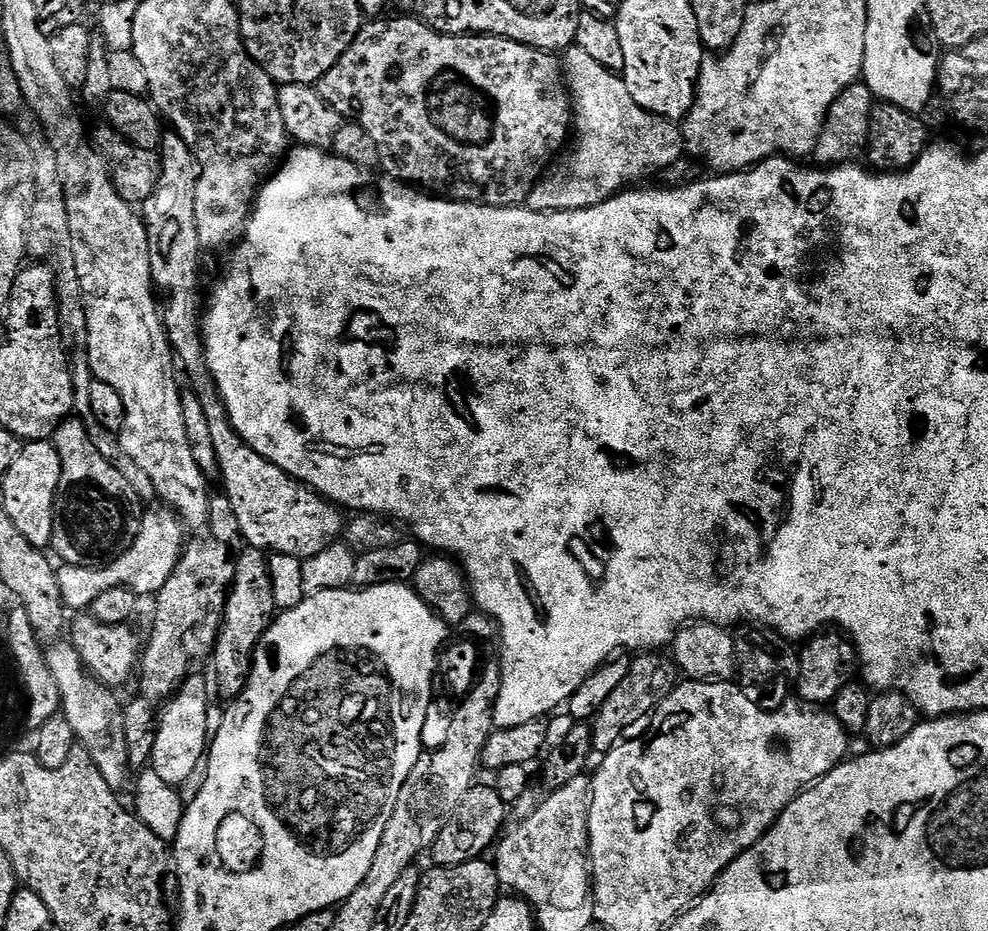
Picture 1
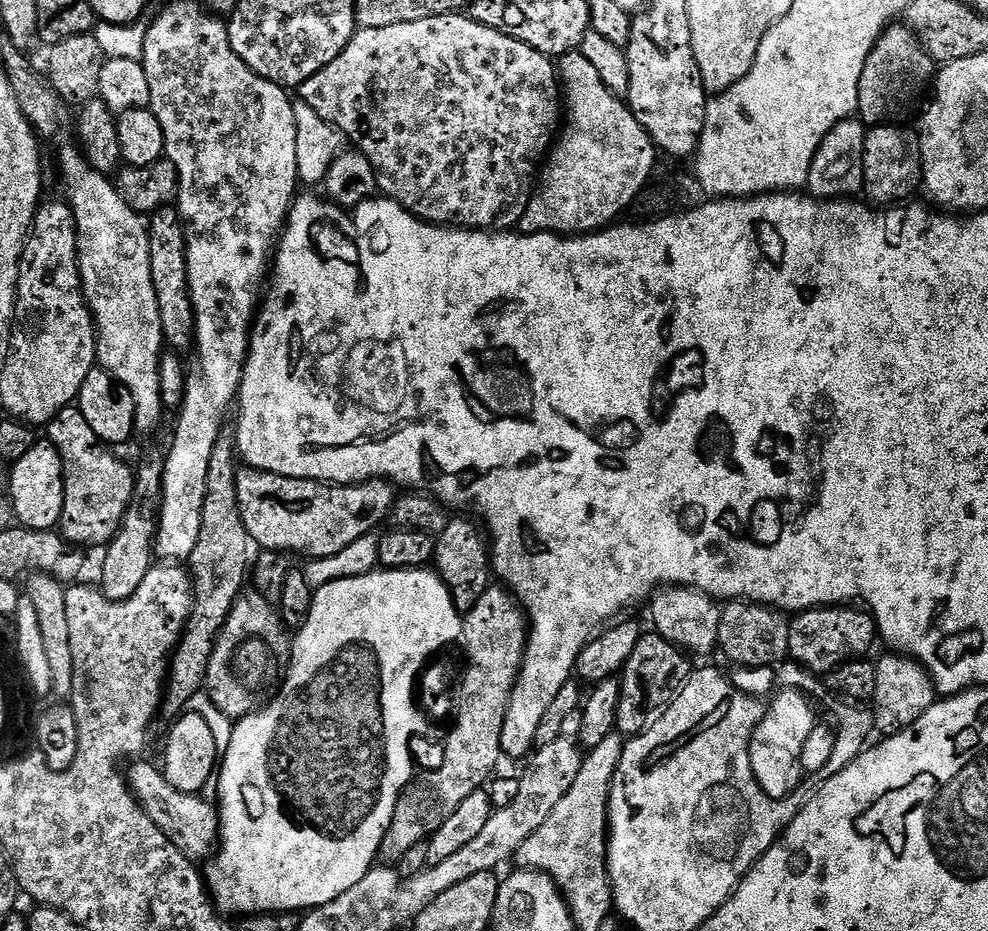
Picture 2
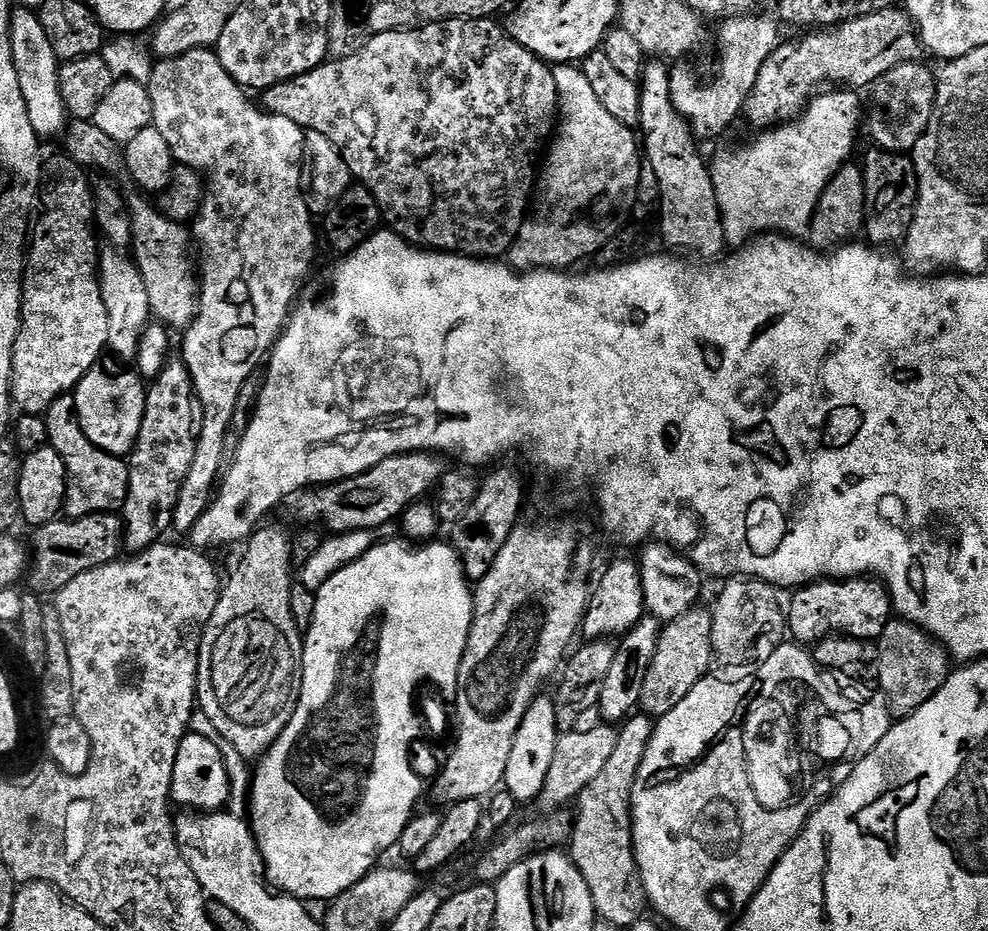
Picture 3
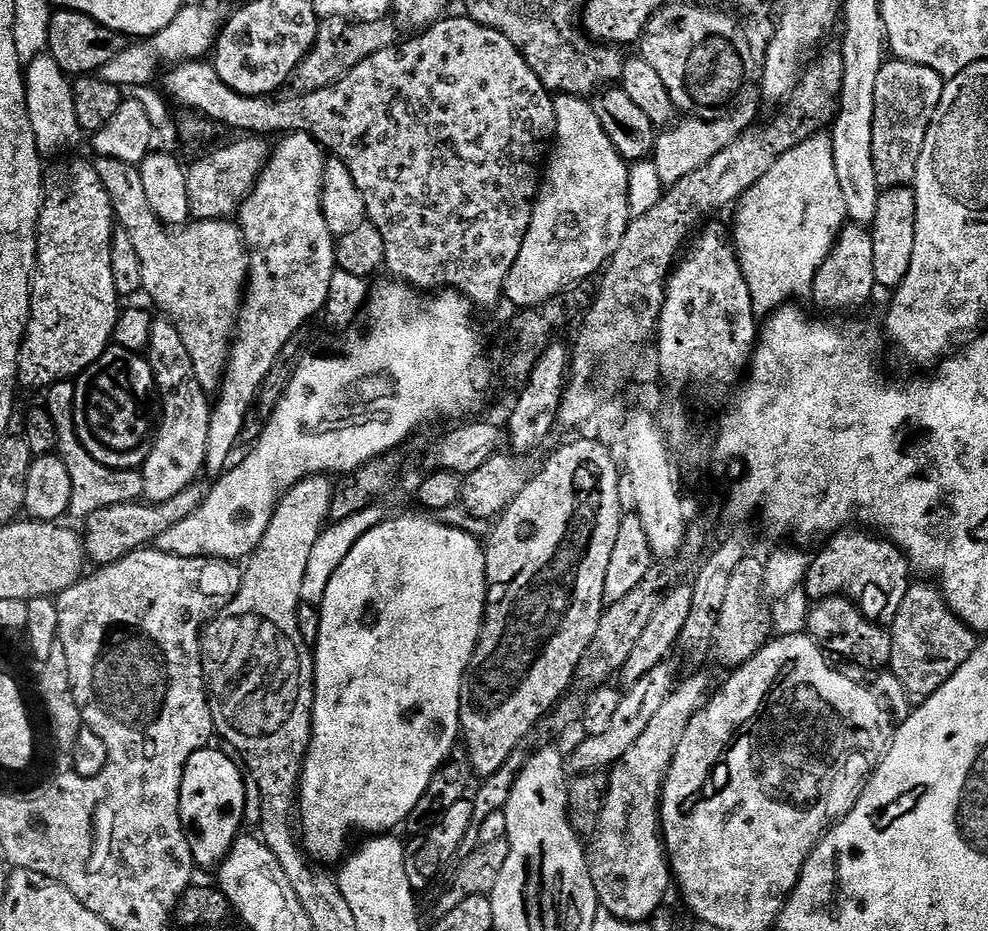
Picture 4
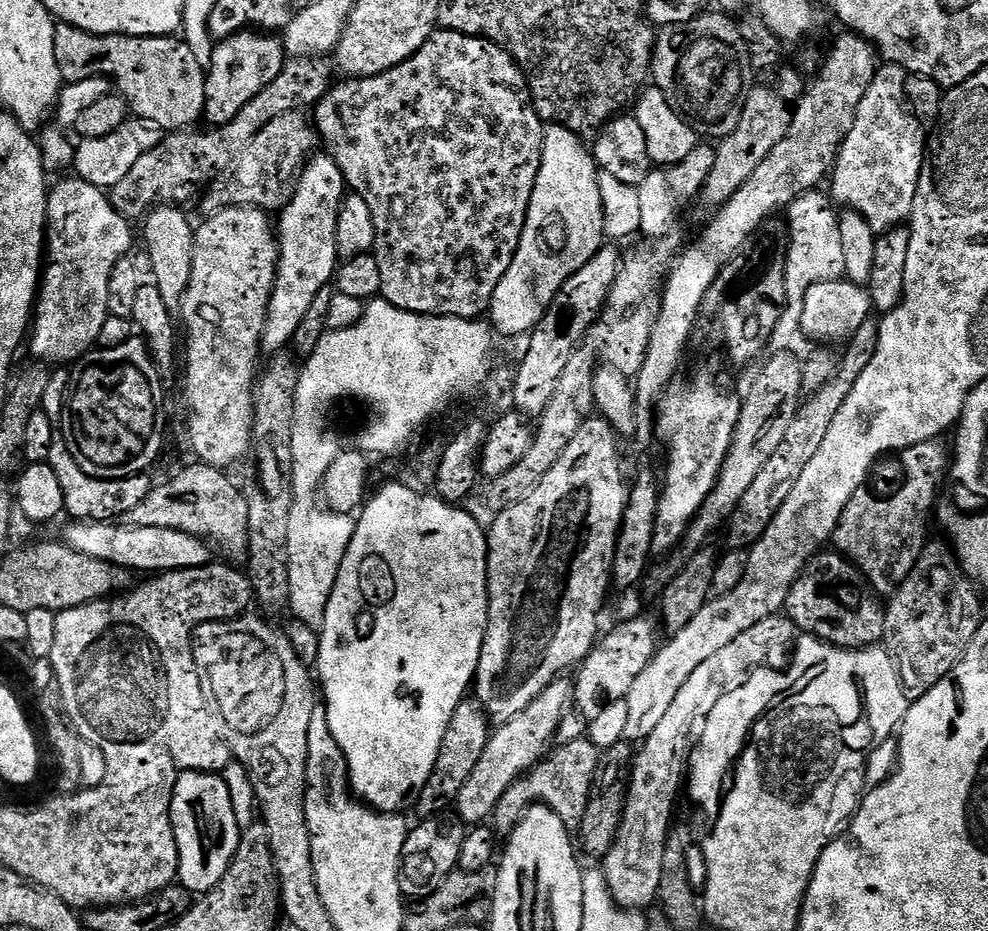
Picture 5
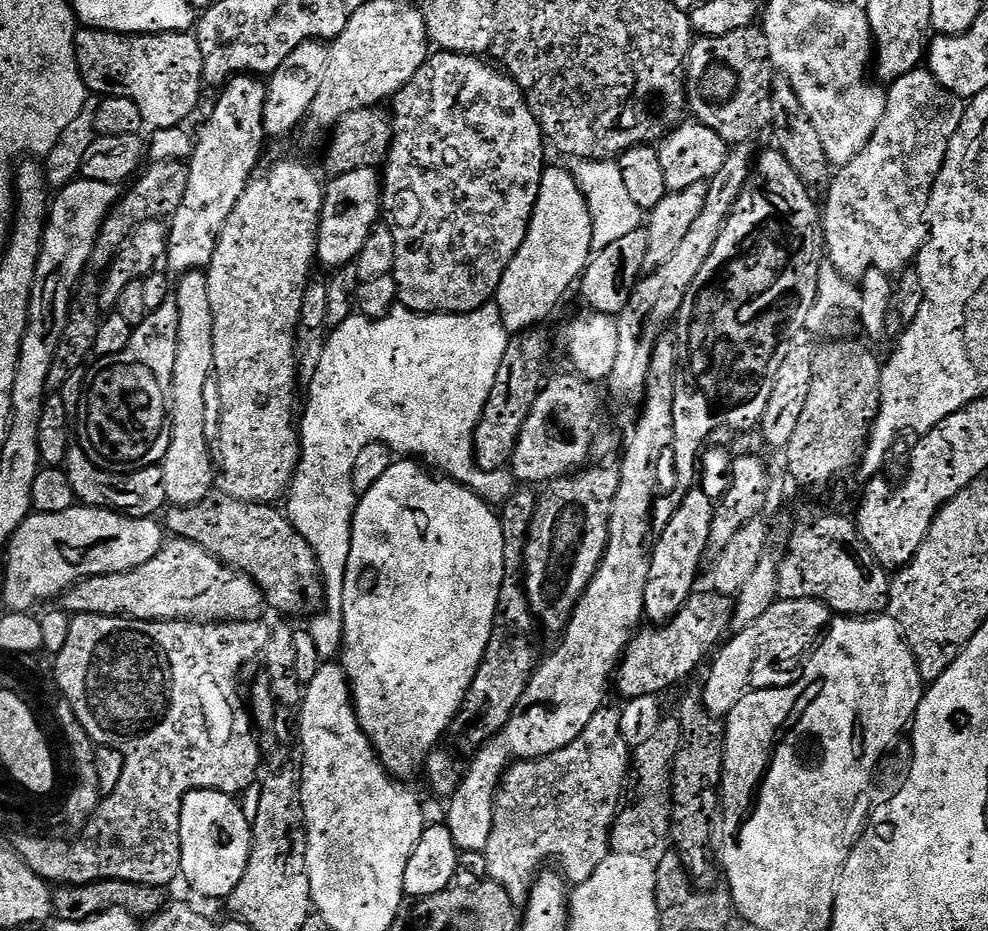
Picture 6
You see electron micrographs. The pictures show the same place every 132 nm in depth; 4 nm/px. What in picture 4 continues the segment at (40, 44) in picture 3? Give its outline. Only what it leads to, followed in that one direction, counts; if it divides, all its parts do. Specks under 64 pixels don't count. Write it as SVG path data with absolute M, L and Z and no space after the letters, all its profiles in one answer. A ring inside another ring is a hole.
M41 54L35 56L30 61L27 61L26 71L24 72L24 89L26 90L26 110L28 111L28 117L30 118L30 126L34 130L34 142L36 143L36 149L40 151L41 157L48 158L48 156L56 156L52 158L60 158L65 154L71 153L68 152L76 143L82 139L82 133L80 127L78 126L78 118L74 114L74 94L72 93L73 81L65 74L64 71L58 66L58 62L50 54Z

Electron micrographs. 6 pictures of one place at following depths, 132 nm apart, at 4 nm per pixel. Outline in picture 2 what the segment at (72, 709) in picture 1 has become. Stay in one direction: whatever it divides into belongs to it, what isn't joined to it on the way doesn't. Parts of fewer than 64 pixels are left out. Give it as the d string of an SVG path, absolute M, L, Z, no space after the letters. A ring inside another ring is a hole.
M139 759L133 763L132 769L127 769L126 779L128 787L132 789L136 796L136 801L146 810L150 822L158 826L182 850L182 854L187 860L200 862L203 856L211 857L218 844L218 833L220 830L220 818L215 807L212 808L203 799L203 795L195 792L179 792L166 782L163 771L152 764L147 764L147 759Z

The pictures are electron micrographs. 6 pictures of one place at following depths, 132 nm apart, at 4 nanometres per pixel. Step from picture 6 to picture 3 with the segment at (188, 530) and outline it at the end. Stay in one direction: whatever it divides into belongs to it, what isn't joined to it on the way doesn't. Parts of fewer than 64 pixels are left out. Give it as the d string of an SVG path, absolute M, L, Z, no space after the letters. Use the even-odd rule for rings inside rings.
M99 512L77 520L57 518L35 529L30 540L30 567L26 584L36 594L61 592L78 574L94 570L98 566L115 564L121 559L124 547L124 521L117 513Z

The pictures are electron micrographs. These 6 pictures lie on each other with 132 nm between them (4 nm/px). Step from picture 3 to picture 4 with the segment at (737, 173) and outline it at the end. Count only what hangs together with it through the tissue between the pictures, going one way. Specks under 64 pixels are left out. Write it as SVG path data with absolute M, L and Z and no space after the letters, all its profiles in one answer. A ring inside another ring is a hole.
M831 135L811 136L806 142L794 146L794 150L782 154L782 158L778 158L778 162L770 166L768 173L740 197L734 211L736 256L740 260L746 286L750 286L752 308L757 314L771 314L785 302L791 301L788 300L791 296L796 296L799 292L807 293L814 282L816 271L836 244L836 237L848 220L842 186L838 186L838 173L834 171Z

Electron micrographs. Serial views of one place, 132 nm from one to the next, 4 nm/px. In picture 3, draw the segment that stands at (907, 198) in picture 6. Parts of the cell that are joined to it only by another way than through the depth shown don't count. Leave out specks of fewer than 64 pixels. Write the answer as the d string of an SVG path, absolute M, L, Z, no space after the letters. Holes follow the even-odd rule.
M917 62L898 66L876 81L871 89L872 109L866 112L866 132L868 128L879 151L911 153L918 138L926 134L936 109L936 78L935 71L931 72L924 62Z

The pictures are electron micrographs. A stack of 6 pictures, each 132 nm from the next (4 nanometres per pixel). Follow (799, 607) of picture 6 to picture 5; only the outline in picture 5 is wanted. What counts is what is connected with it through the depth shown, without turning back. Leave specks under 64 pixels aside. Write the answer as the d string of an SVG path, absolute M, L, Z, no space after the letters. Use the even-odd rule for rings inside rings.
M777 614L770 618L762 618L758 626L750 626L750 630L745 630L730 646L718 650L718 654L706 658L690 678L686 678L682 690L678 690L674 703L666 710L662 717L662 722L658 722L658 727L654 729L654 734L650 734L639 745L634 759L630 765L630 779L628 781L628 794L624 802L624 817L620 823L620 829L616 835L616 840L608 855L603 857L602 870L604 877L608 879L608 889L616 903L629 910L644 910L657 903L660 895L660 883L662 882L662 864L666 855L666 842L668 834L674 827L672 821L672 811L676 808L676 795L682 792L682 785L686 780L686 769L690 764L690 757L694 747L694 737L698 729L708 719L710 710L718 706L719 700L730 690L738 690L750 678L757 668L767 663L768 656L775 654L779 648L784 648L797 639L798 629L795 621L787 614Z

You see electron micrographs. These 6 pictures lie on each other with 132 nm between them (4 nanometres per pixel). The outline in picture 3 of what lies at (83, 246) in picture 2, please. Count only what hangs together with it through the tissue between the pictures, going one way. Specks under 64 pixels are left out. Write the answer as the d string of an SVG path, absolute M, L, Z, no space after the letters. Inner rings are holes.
M108 246L100 253L98 271L102 302L106 302L106 314L110 318L108 348L111 355L121 361L135 361L142 336L153 319L150 294L146 292L146 282L142 280L140 267L127 251Z

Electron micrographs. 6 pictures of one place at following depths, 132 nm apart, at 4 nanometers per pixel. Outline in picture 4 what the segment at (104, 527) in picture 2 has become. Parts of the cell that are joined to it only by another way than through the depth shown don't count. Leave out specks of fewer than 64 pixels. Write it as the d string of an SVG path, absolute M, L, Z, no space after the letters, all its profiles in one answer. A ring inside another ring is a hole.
M60 380L47 389L46 407L50 418L54 418L54 426L58 434L56 443L58 455L61 462L70 470L70 506L68 516L77 516L80 522L87 520L94 510L103 510L106 506L118 506L122 502L131 500L139 501L143 497L142 478L139 471L130 468L107 468L102 466L82 446L82 442L76 433L76 427L72 419L74 418L74 394L76 386L72 380Z

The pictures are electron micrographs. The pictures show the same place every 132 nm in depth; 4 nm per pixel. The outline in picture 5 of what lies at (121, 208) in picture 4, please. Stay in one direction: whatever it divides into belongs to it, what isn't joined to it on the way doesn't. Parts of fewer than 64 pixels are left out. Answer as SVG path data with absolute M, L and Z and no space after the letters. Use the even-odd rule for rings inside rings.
M223 208L207 217L204 225L196 228L196 249L194 250L194 266L190 286L182 301L184 322L188 326L188 404L192 407L192 448L196 451L195 459L202 464L215 468L231 469L231 464L239 460L249 459L254 448L254 429L256 427L256 391L258 389L258 370L264 343L264 327L268 322L268 307L272 302L272 291L276 288L276 268L280 265L280 242L277 229L267 211L263 208Z

